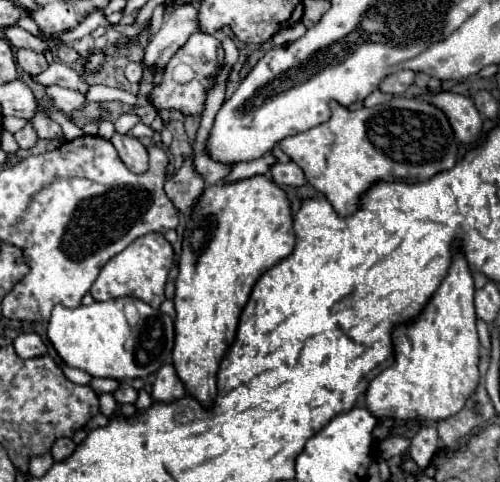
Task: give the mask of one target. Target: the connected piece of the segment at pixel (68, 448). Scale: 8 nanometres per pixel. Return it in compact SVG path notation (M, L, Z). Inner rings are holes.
M59 437L59 441L55 441L55 445L51 447L51 455L55 461L69 457L73 451L75 451L75 443L69 437Z

